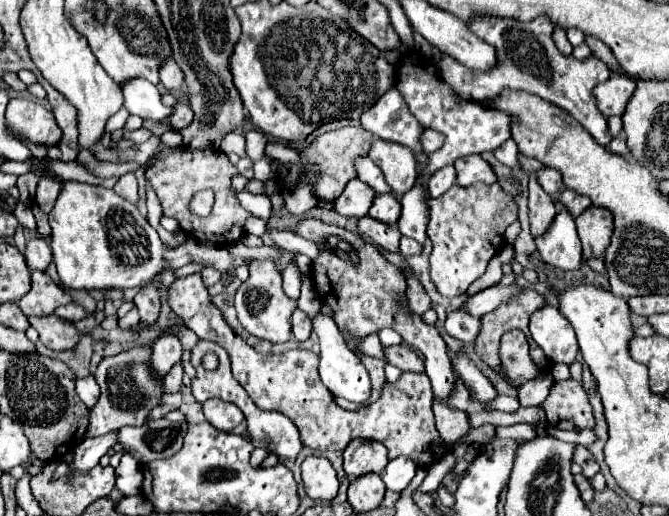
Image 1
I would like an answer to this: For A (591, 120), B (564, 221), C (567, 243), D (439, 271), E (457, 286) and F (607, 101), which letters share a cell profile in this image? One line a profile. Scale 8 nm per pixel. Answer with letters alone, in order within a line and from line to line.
A
B C
D E
F

